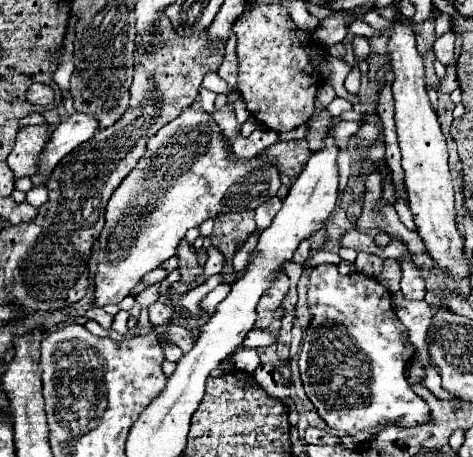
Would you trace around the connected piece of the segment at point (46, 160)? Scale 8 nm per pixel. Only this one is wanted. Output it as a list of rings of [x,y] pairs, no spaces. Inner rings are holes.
[[[73,113],[67,119],[59,123],[59,127],[51,133],[49,145],[45,147],[45,153],[41,155],[41,165],[37,173],[51,173],[53,167],[75,147],[89,141],[93,133],[99,129],[97,119],[93,115],[81,115]]]

